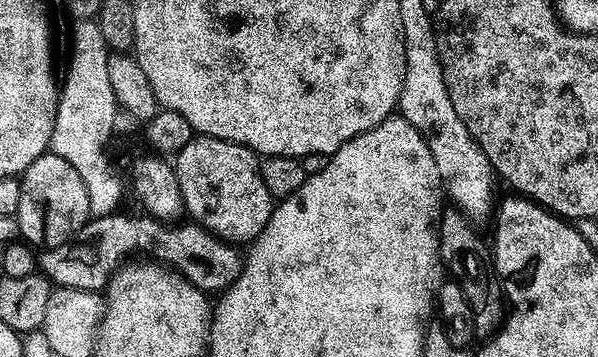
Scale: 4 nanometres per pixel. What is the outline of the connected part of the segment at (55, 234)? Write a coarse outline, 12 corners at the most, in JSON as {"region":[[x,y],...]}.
{"region":[[51,150],[26,166],[19,235],[69,243],[92,216],[86,182]]}

